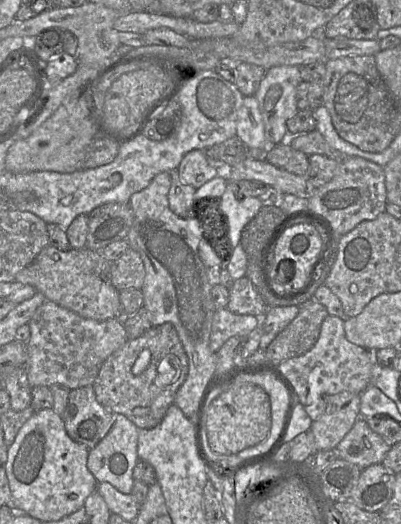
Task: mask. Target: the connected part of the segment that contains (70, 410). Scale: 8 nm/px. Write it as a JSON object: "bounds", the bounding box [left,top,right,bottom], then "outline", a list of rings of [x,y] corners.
{"bounds":[61,386,114,449],"outline":[[[92,386],[70,390],[61,417],[68,436],[88,449],[94,448],[114,424],[114,413],[97,401]]]}

